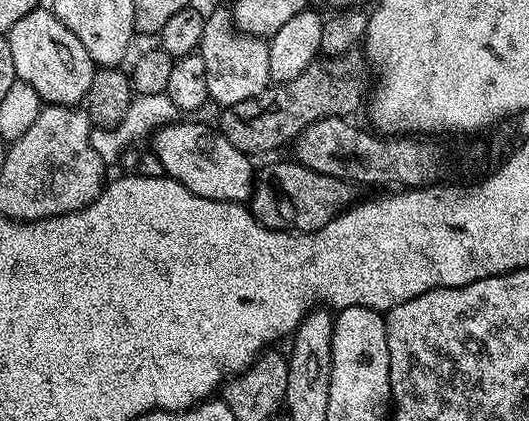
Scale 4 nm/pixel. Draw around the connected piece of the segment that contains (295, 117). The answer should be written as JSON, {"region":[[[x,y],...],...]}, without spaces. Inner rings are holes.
{"region":[[[351,51],[339,57],[322,57],[313,61],[296,79],[271,83],[264,92],[252,99],[244,99],[244,103],[225,106],[221,110],[222,125],[220,132],[226,136],[228,143],[236,147],[242,153],[255,155],[254,153],[270,153],[281,145],[288,146],[305,131],[310,124],[325,117],[338,116],[349,118],[358,108],[363,108],[364,98],[368,93],[368,86],[372,81],[372,73],[368,68],[368,62],[361,52]]]}

